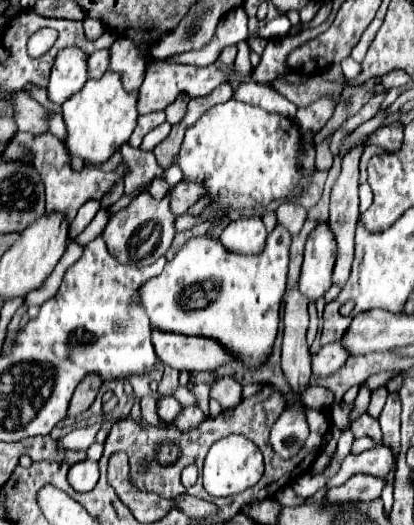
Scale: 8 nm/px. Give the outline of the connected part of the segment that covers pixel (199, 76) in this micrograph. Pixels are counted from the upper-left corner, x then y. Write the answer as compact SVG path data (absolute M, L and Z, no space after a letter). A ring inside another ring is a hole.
M157 62L153 64L147 74L145 74L145 82L139 88L139 100L137 100L137 110L139 114L149 114L149 112L157 112L157 110L165 110L179 92L187 92L191 98L199 96L199 94L209 94L213 88L217 88L221 82L231 82L233 86L239 84L237 78L233 78L231 74L227 74L225 70L217 68L217 66L189 66L189 64L173 64L173 62Z

